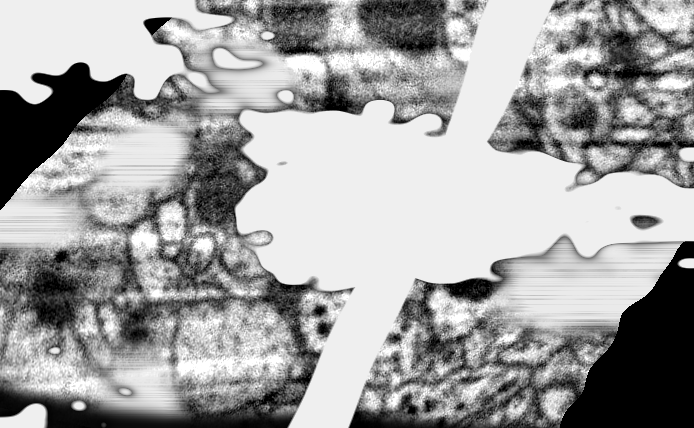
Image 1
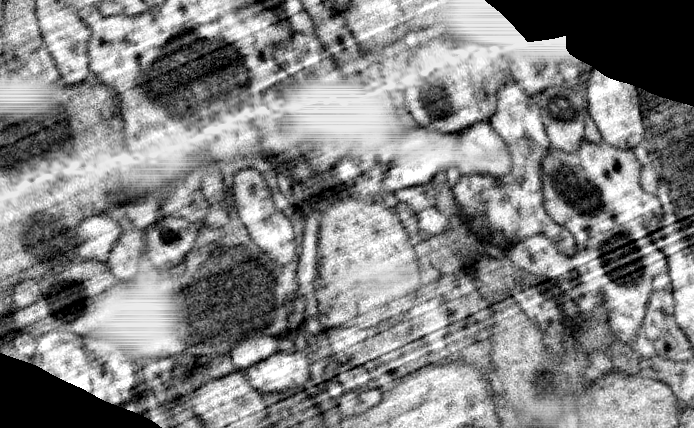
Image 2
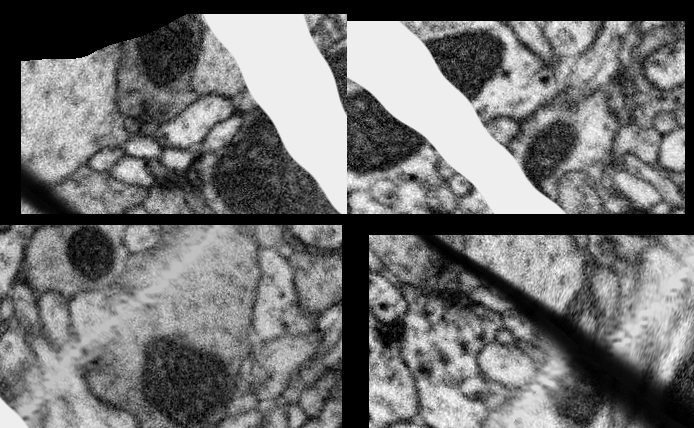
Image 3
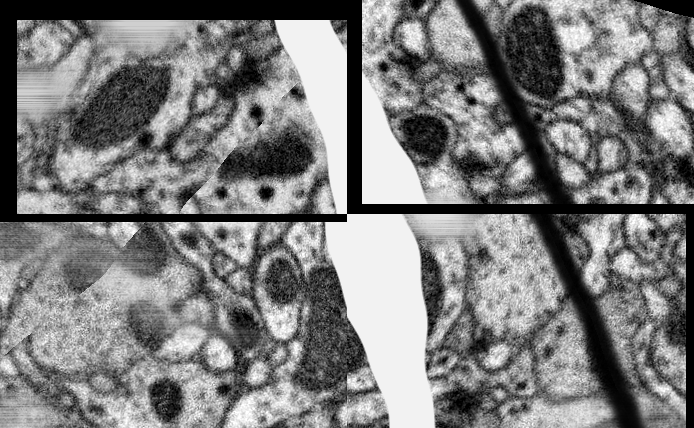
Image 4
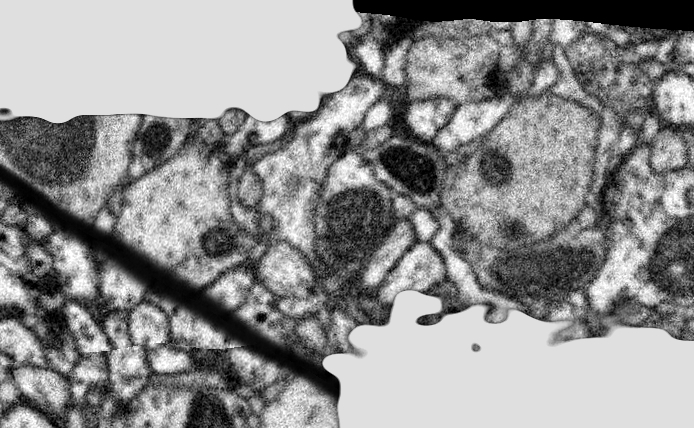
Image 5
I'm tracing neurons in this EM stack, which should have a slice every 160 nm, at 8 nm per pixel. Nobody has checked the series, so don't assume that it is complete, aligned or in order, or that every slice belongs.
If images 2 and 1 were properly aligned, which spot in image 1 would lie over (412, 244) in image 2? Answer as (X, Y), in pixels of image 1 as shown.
(242, 401)

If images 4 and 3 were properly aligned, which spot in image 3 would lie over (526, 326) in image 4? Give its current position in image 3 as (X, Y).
(139, 200)

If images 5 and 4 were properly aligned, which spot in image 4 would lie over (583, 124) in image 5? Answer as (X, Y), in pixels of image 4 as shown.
(43, 342)

